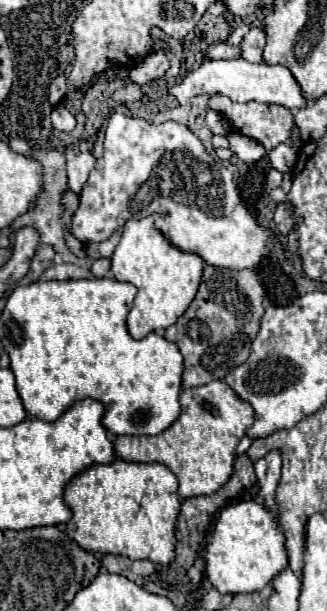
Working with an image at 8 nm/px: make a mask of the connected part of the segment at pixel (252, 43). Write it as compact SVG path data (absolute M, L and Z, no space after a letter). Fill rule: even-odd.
M260 27L250 29L250 31L244 35L242 43L240 43L240 55L242 55L242 59L252 61L252 63L262 61L262 49L264 49L264 43L266 43L264 31L262 31Z

